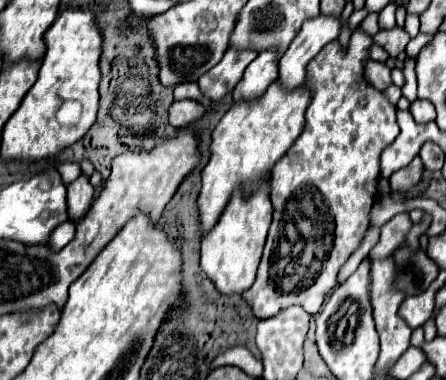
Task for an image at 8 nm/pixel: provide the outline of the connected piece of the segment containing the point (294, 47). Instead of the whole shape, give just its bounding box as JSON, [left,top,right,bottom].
[278,16,340,90]

